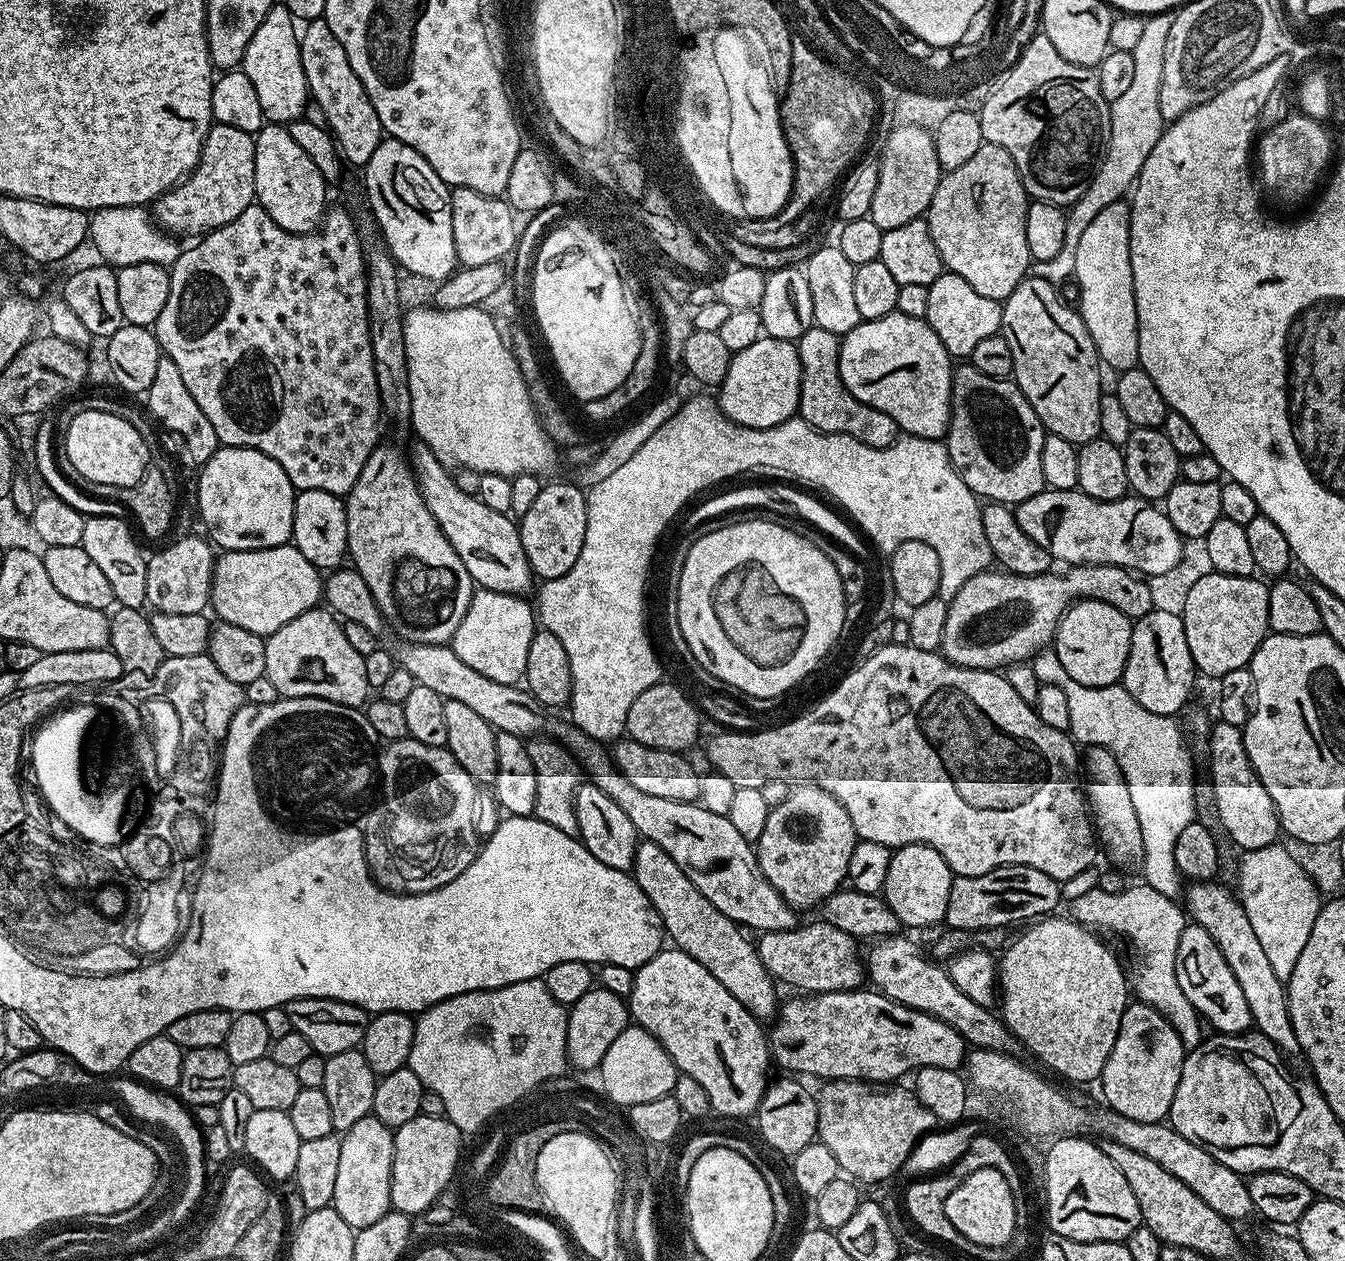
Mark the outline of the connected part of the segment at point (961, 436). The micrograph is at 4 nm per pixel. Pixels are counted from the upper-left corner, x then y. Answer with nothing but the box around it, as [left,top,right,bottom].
[946,362,1046,506]

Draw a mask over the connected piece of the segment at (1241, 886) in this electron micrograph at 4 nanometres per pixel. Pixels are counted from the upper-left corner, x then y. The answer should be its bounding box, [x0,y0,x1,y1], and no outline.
[1234,843,1322,982]

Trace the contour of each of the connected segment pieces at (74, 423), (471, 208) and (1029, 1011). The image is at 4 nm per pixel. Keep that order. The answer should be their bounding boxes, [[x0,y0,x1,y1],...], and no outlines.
[[62,407,150,488],[452,188,518,267],[998,914,1130,1084]]

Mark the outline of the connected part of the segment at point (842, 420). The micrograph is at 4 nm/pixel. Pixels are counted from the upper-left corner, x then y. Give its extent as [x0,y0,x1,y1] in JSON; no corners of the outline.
[795,326,901,446]

